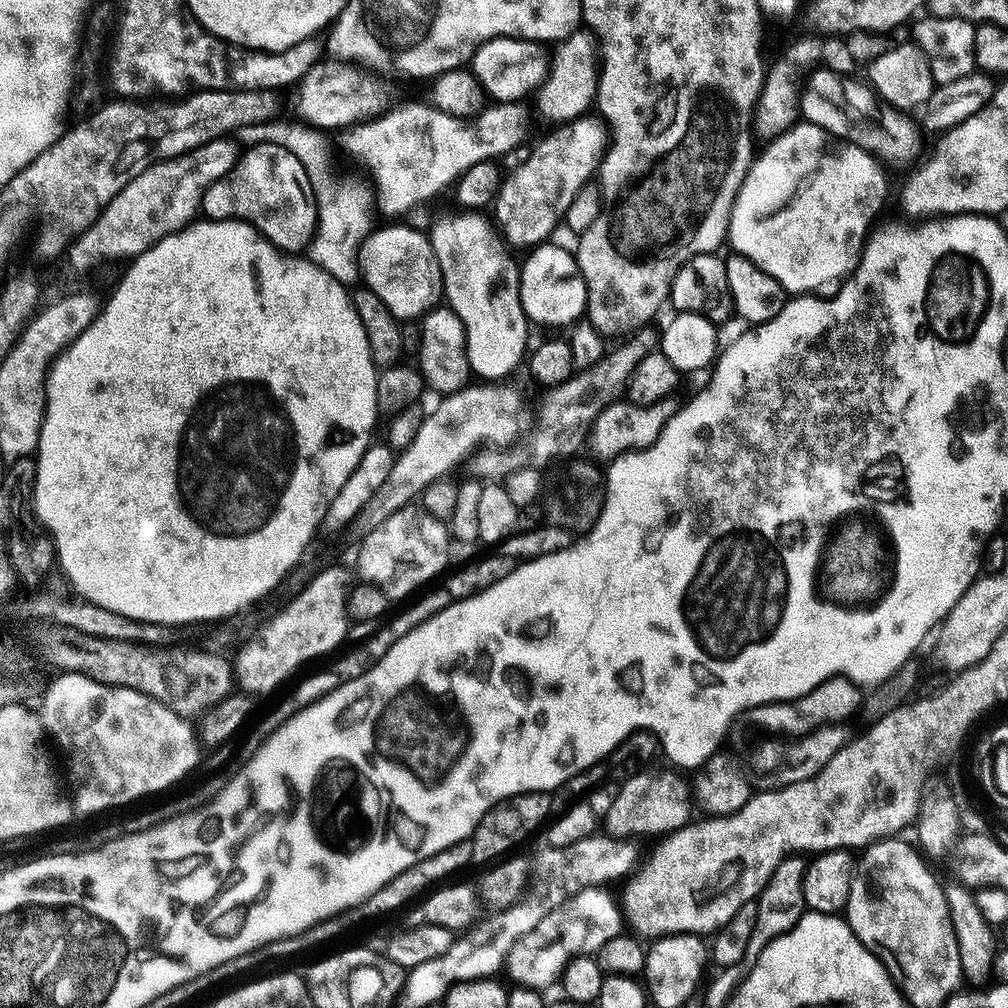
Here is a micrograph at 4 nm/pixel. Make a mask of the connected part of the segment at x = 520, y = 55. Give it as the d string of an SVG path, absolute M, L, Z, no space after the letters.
M499 36L482 46L472 55L470 71L479 82L489 101L511 104L523 101L523 96L535 93L548 77L550 52L541 41Z

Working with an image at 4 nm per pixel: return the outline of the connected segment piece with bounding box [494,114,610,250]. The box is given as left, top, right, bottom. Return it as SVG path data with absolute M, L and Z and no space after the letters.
M585 114L553 127L553 132L533 147L530 158L503 177L494 201L494 224L505 245L531 250L545 243L556 223L563 221L565 210L574 202L574 194L591 181L588 180L591 176L593 179L597 175L610 132L599 119L590 117Z

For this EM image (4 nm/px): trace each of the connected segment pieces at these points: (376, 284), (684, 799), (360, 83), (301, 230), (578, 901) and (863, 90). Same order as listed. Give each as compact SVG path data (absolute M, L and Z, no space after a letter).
M392 222L389 228L377 227L360 247L358 263L363 287L378 294L378 298L386 302L386 310L390 310L397 320L416 322L441 303L444 283L429 233L419 232L404 223L408 222Z
M640 772L628 781L620 784L617 798L613 806L602 818L607 835L617 838L640 838L636 836L656 836L677 832L693 819L694 788L683 780L681 773L672 772Z
M351 62L315 64L301 78L296 92L296 112L303 123L312 128L347 130L353 124L363 124L387 112L393 103L392 92L383 79Z
M254 144L241 155L236 161L236 165L228 171L222 178L218 178L218 182L214 182L214 186L210 186L210 190L206 190L206 194L200 203L203 215L210 220L241 220L247 224L252 224L257 230L264 235L276 248L281 252L289 254L300 254L307 249L312 242L312 236L316 232L316 195L312 192L312 183L306 174L306 170L302 166L302 162L298 162L298 158L294 158L294 154L290 154L290 150L286 150L277 144Z
M590 887L560 903L538 922L530 934L523 935L514 944L505 960L505 973L519 987L546 990L564 973L573 956L593 955L610 938L621 935L624 919L621 905L605 887Z
M823 66L817 68L817 72L809 74L808 81L803 81L800 90L800 116L807 123L826 130L839 140L845 140L866 150L888 166L912 166L921 159L922 128L917 121L915 124L911 120L913 117L909 113L885 104L867 83L859 84L856 78L839 76L837 72Z

